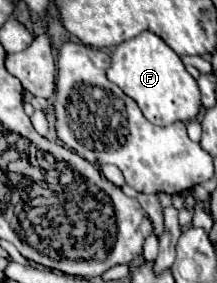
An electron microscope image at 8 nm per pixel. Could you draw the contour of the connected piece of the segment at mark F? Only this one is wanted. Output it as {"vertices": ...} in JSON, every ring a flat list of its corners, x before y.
{"vertices":[[143,31,141,35,123,41,113,49,107,77,139,105,145,119,153,125,189,121,195,119,201,109,197,81,185,71,185,65,181,63,179,55,151,31]]}

